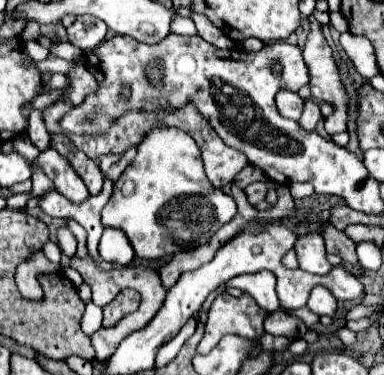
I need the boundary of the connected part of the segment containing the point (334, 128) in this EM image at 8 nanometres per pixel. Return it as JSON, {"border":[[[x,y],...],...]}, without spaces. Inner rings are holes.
{"border":[[[310,16],[310,26],[312,26],[312,32],[308,36],[308,42],[306,42],[306,48],[304,48],[304,60],[306,60],[306,66],[310,70],[310,91],[311,95],[316,100],[324,100],[328,102],[334,110],[330,116],[324,118],[324,128],[328,134],[336,134],[336,132],[346,132],[346,124],[348,124],[348,92],[340,80],[340,70],[338,70],[338,64],[336,64],[336,58],[334,58],[334,52],[332,48],[328,46],[326,38],[322,36],[322,30],[320,30],[320,24]]]}

